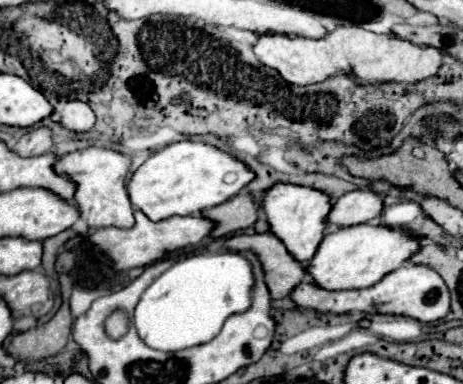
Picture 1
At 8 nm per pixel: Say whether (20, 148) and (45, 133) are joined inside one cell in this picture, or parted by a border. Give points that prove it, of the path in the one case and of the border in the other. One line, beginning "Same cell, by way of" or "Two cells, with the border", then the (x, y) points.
Same cell, by way of (25, 148)

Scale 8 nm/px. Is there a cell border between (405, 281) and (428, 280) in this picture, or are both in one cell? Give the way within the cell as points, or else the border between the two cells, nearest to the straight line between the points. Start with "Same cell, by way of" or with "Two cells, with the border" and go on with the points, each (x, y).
Same cell, by way of (416, 277)

